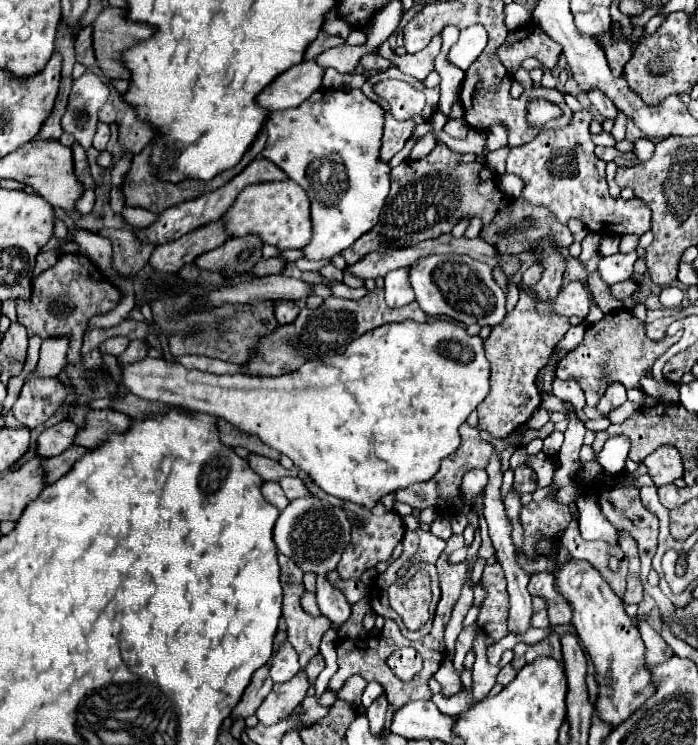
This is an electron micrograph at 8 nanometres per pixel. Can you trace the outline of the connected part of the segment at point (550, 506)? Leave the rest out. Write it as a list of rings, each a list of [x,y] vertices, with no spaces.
[[[553,490],[541,502],[531,500],[529,504],[525,504],[521,508],[519,520],[523,526],[523,554],[529,560],[535,560],[539,556],[537,552],[539,536],[555,540],[555,536],[567,528],[571,514],[567,514],[567,506],[555,502],[555,490]]]

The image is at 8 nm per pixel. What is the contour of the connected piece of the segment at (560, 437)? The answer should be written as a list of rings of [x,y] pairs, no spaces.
[[[558,431],[552,432],[543,441],[542,451],[546,456],[552,456],[559,452],[564,440],[564,434]]]

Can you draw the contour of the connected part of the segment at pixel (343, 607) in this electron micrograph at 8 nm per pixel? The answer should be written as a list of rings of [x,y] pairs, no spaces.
[[[327,574],[317,576],[317,604],[321,614],[335,624],[343,624],[351,614],[351,606],[345,600],[343,592],[339,592],[335,586],[329,584]]]

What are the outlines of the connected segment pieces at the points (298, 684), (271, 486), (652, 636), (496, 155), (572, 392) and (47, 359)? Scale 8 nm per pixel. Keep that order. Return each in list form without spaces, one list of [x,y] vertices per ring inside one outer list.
[[[305,672],[295,674],[289,682],[283,684],[273,684],[271,692],[263,698],[261,706],[257,708],[257,718],[265,726],[273,726],[279,720],[291,716],[291,712],[301,704],[301,700],[307,696],[309,682]]]
[[[265,482],[265,484],[263,484],[263,496],[265,496],[271,504],[275,504],[279,510],[283,510],[283,508],[289,504],[289,500],[287,500],[287,496],[283,494],[281,486],[275,484],[275,482]]]
[[[639,622],[639,630],[641,630],[641,638],[647,646],[647,662],[651,666],[663,664],[669,656],[673,656],[671,646],[667,646],[667,642],[647,622]]]
[[[509,146],[499,148],[499,150],[495,150],[495,152],[491,152],[491,154],[487,156],[487,164],[489,164],[489,168],[493,168],[497,174],[503,174],[503,172],[505,172],[507,152],[509,152]]]
[[[553,380],[553,394],[559,400],[569,400],[577,412],[581,412],[585,408],[585,396],[583,390],[579,388],[579,384],[575,380]]]
[[[65,338],[45,340],[41,344],[41,356],[39,356],[39,364],[35,368],[35,374],[41,378],[57,376],[63,370],[67,348],[69,348],[69,342]]]

